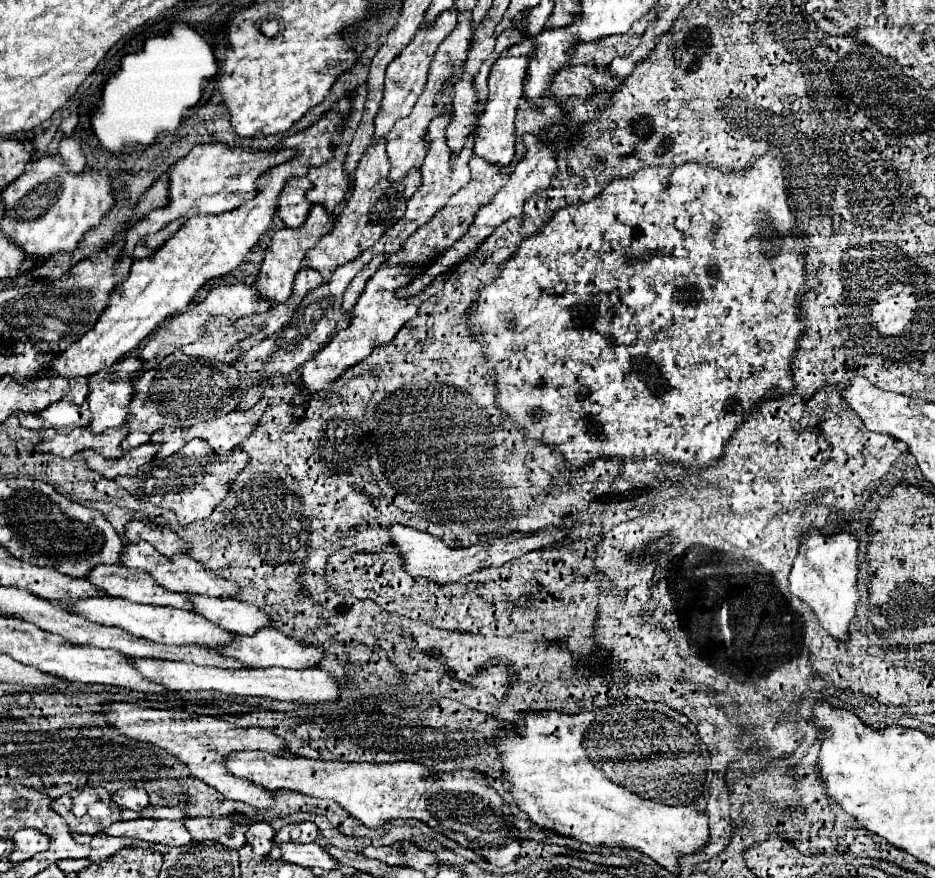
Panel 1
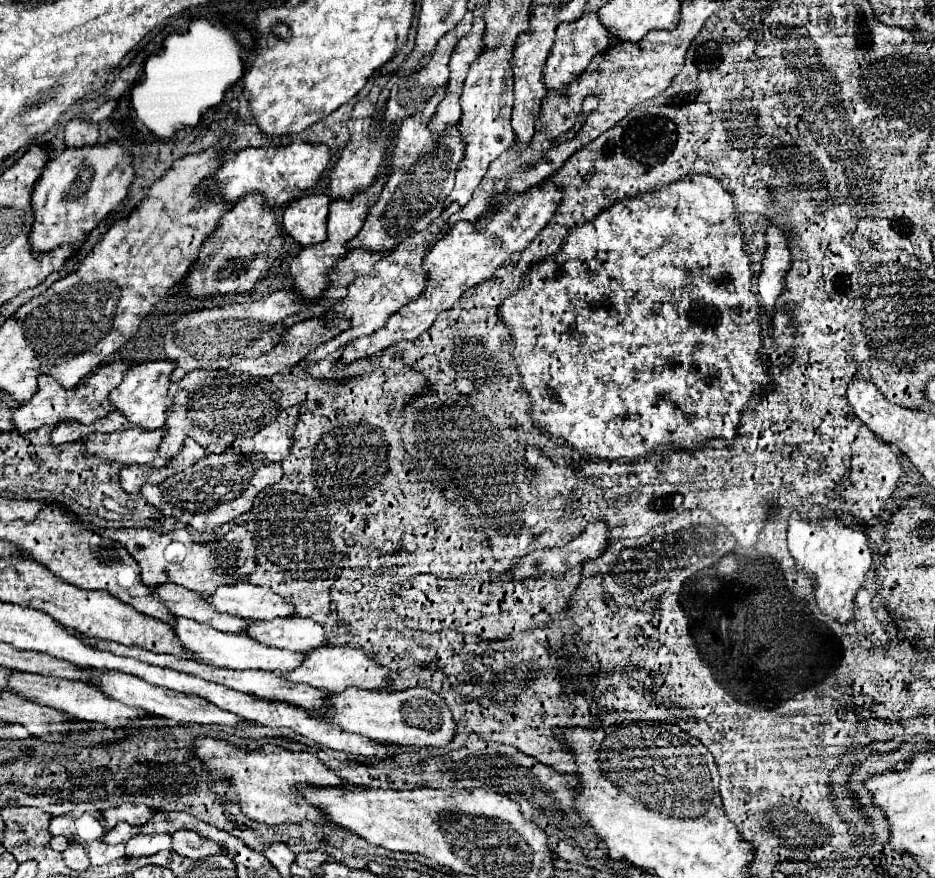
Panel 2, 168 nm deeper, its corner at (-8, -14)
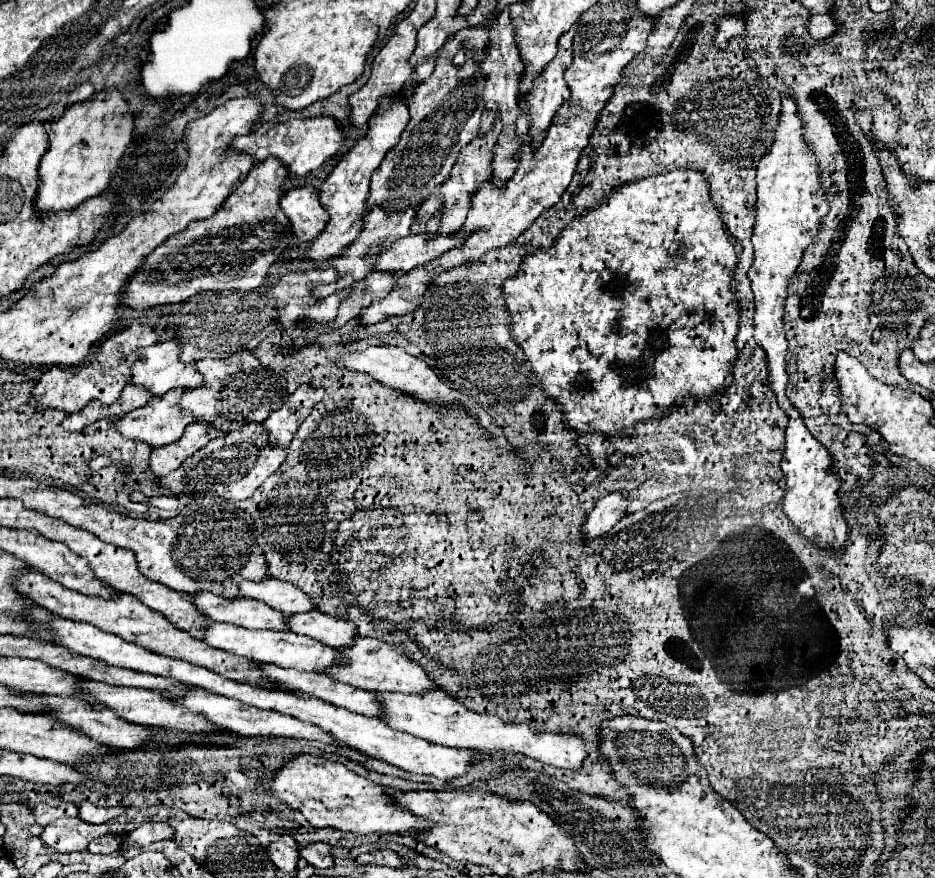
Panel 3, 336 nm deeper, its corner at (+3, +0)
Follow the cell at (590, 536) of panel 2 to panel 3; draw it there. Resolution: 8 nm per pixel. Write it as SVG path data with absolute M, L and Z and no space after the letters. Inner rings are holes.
M612 493L612 495L598 499L594 503L592 513L582 523L582 529L580 529L582 539L592 541L592 539L608 533L626 515L624 509L626 509L626 501L618 493Z

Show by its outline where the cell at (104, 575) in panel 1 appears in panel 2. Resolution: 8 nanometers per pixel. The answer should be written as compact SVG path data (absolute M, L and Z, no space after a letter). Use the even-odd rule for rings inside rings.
M173 583L153 589L153 595L163 601L173 615L211 625L225 633L243 633L251 623L249 619L239 619L237 615L223 615L215 611L211 603L207 603L199 593L187 591L185 587L175 587Z

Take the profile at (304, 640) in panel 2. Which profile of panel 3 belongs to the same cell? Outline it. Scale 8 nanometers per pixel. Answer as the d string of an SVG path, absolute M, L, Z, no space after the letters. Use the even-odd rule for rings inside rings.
M316 609L306 613L294 613L286 619L286 631L314 637L328 647L352 645L356 637L356 625L352 621L342 621L338 617L324 615Z

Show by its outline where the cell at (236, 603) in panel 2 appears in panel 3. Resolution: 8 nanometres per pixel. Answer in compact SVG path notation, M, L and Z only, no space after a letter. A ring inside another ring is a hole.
M266 577L262 581L242 581L240 583L240 595L264 601L276 611L282 613L302 613L314 609L310 603L310 597L302 593L298 587L286 581L278 581L274 577Z

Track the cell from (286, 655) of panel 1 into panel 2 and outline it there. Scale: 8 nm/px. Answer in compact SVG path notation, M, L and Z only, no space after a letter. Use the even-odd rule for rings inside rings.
M319 647L311 653L307 653L307 659L301 667L297 667L291 673L285 673L287 679L297 683L309 683L317 689L327 689L333 693L341 693L347 687L359 687L359 689L389 689L389 669L385 665L379 665L377 661L369 659L359 647Z

